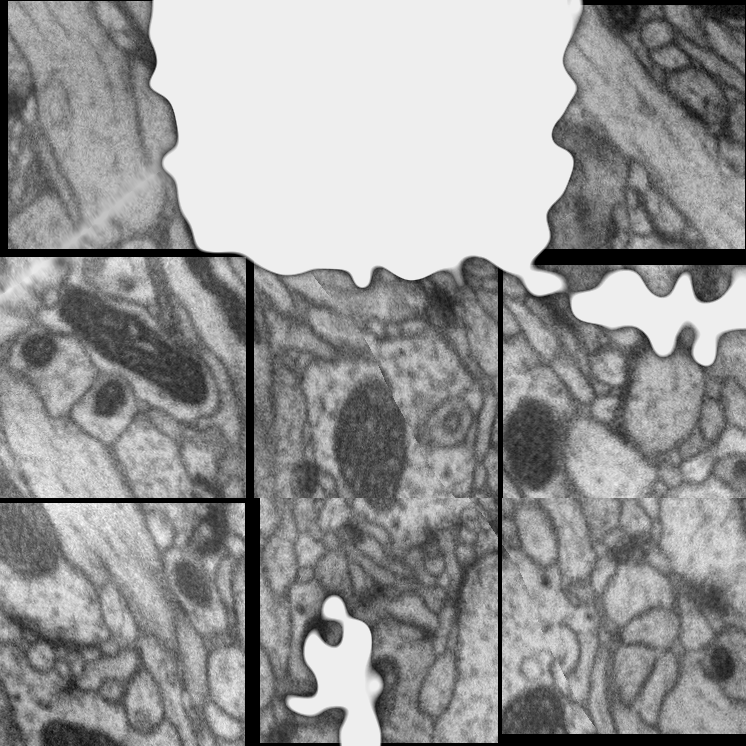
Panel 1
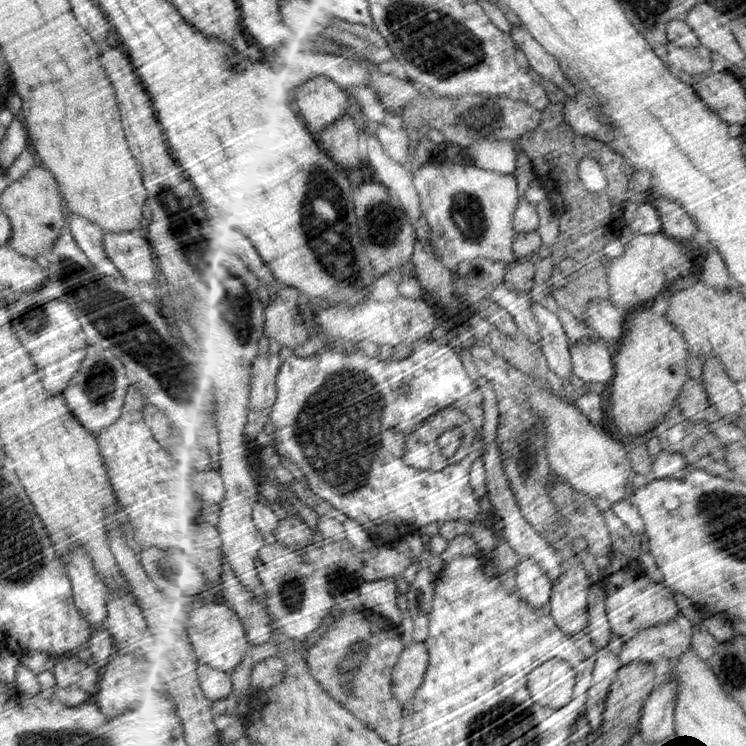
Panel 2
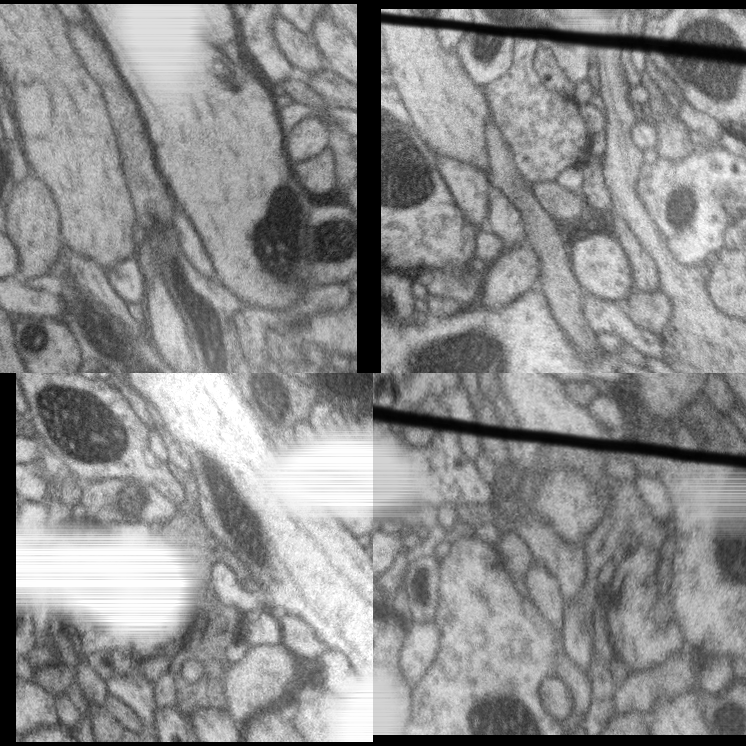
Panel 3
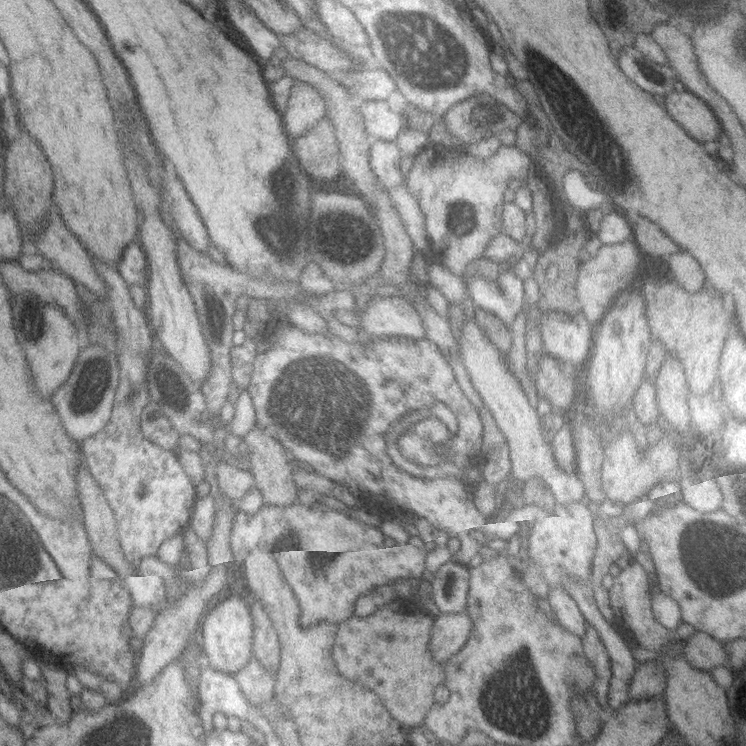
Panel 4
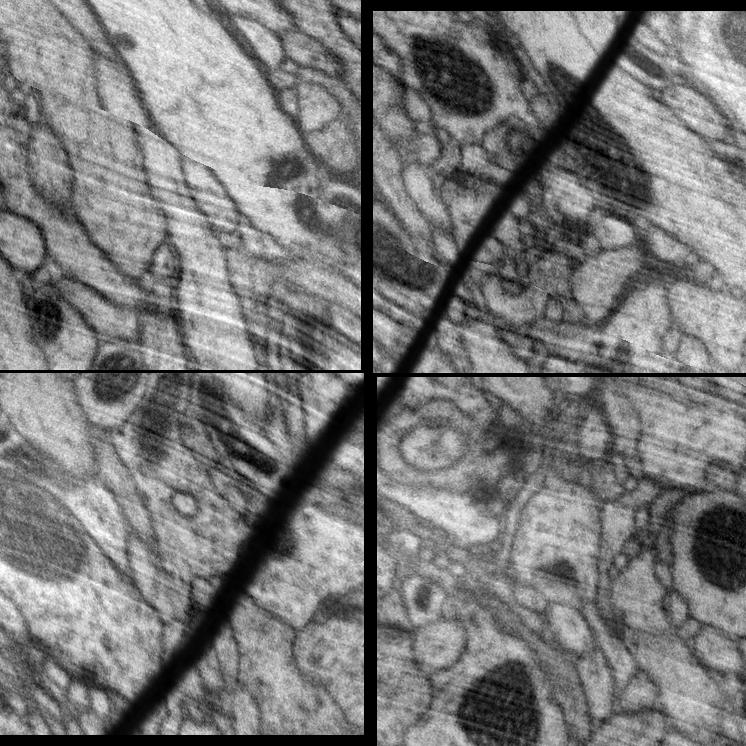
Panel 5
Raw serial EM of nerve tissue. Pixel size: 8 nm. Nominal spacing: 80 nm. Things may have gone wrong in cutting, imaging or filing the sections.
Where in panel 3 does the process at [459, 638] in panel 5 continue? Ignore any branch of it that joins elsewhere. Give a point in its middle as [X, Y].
[419, 648]

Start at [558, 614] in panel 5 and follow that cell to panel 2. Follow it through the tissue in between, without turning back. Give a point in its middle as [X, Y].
[533, 585]

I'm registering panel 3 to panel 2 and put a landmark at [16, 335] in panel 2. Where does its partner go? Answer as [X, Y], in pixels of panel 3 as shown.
[16, 360]

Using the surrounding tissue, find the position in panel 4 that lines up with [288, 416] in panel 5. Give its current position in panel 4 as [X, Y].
[237, 388]

